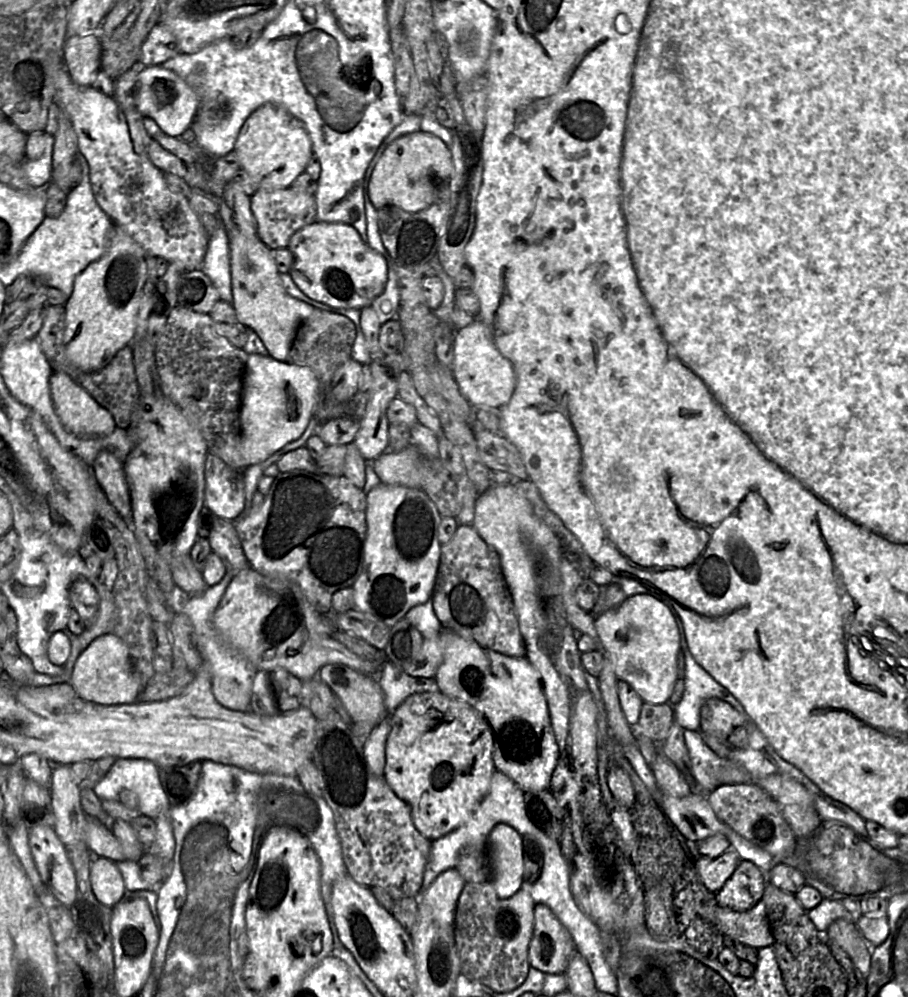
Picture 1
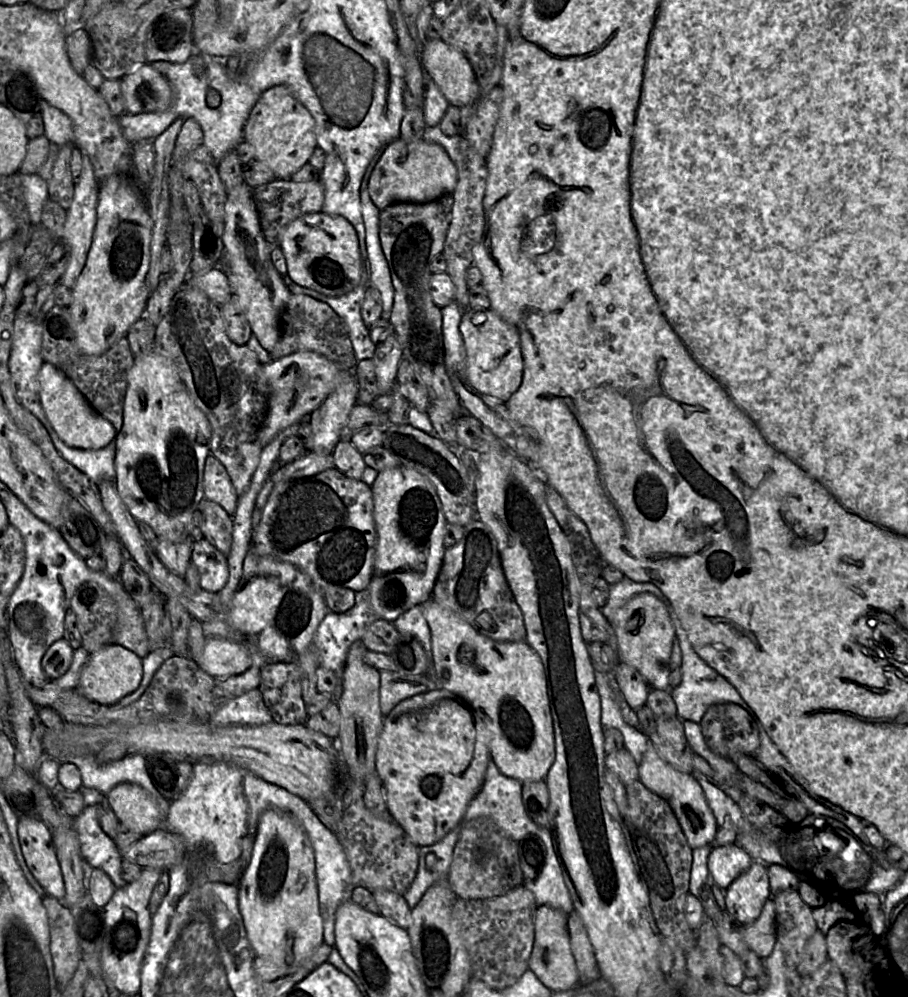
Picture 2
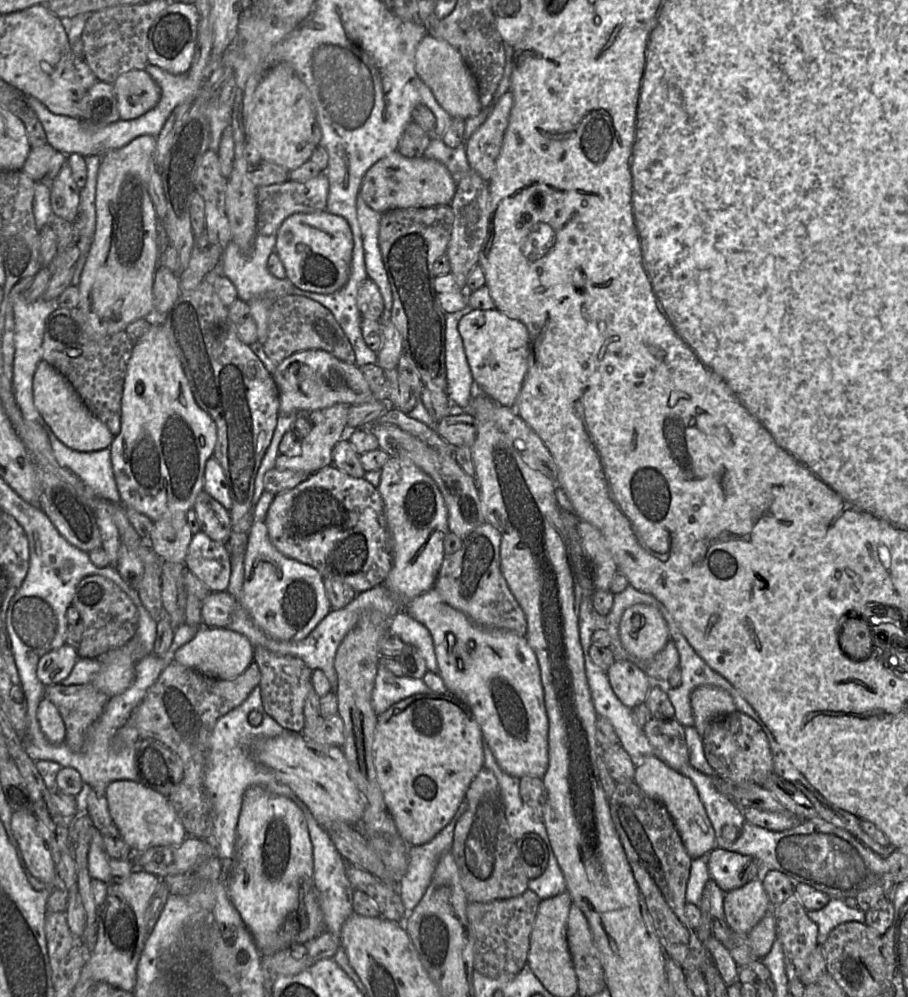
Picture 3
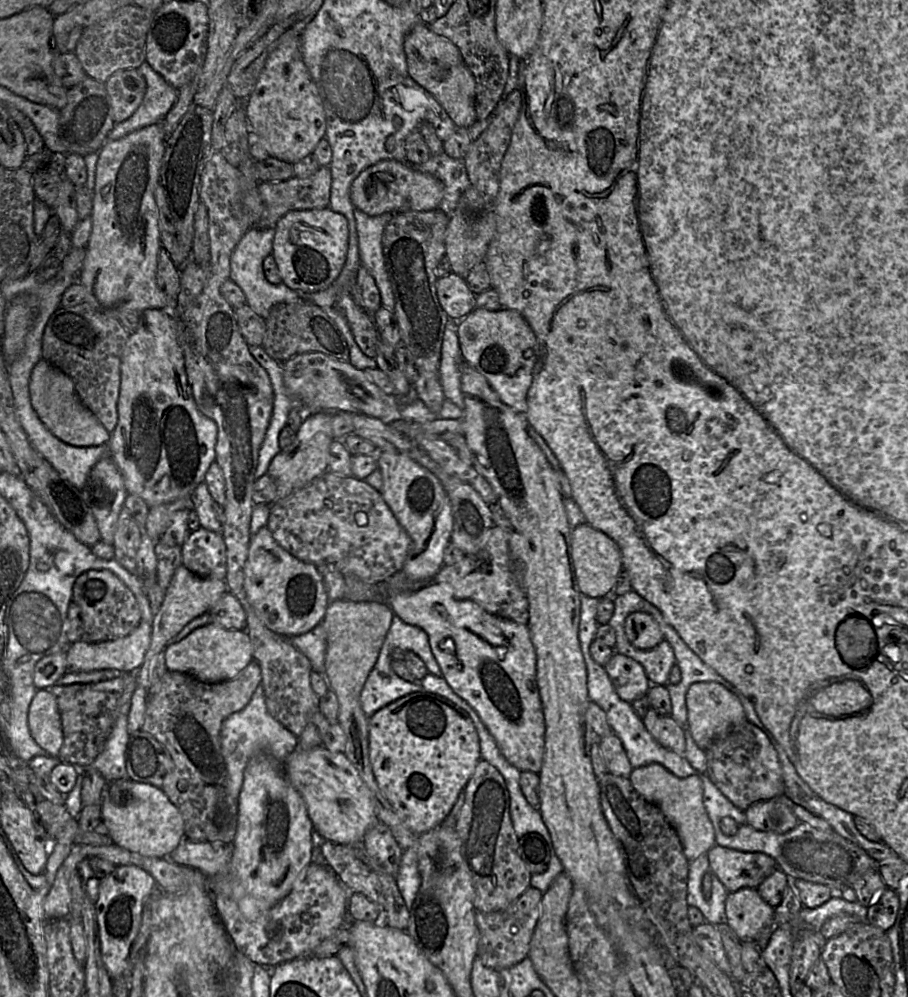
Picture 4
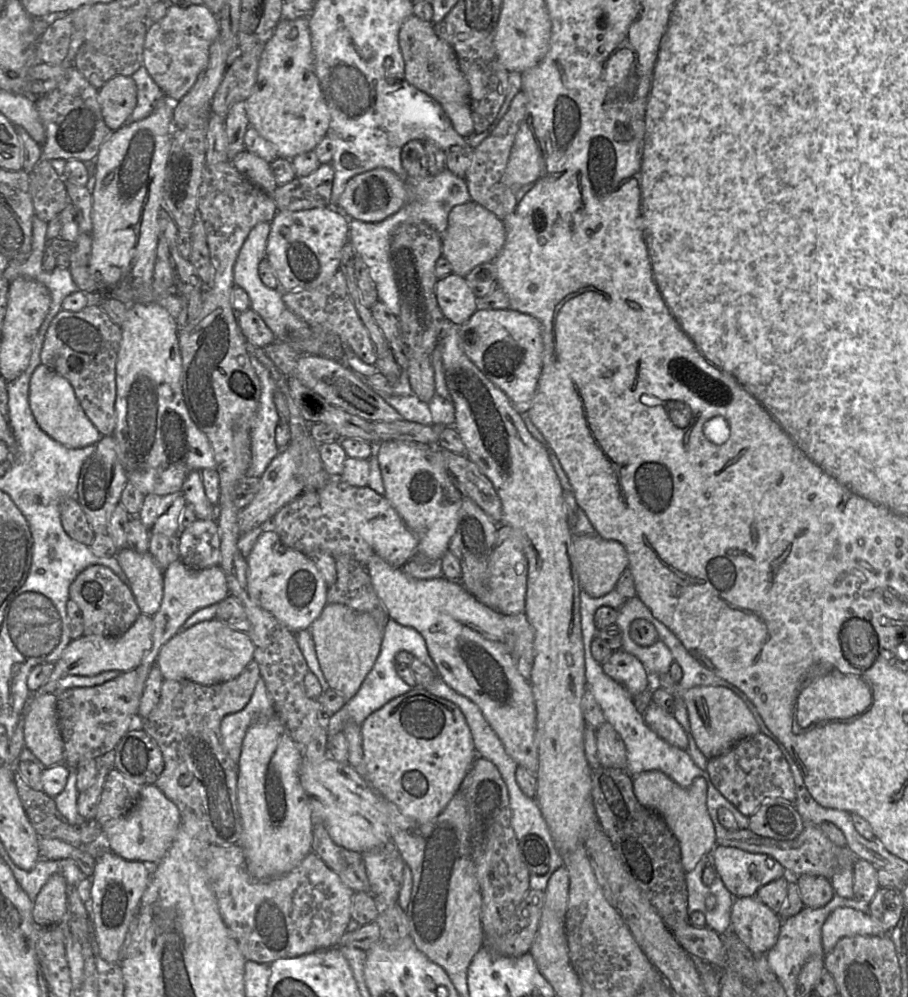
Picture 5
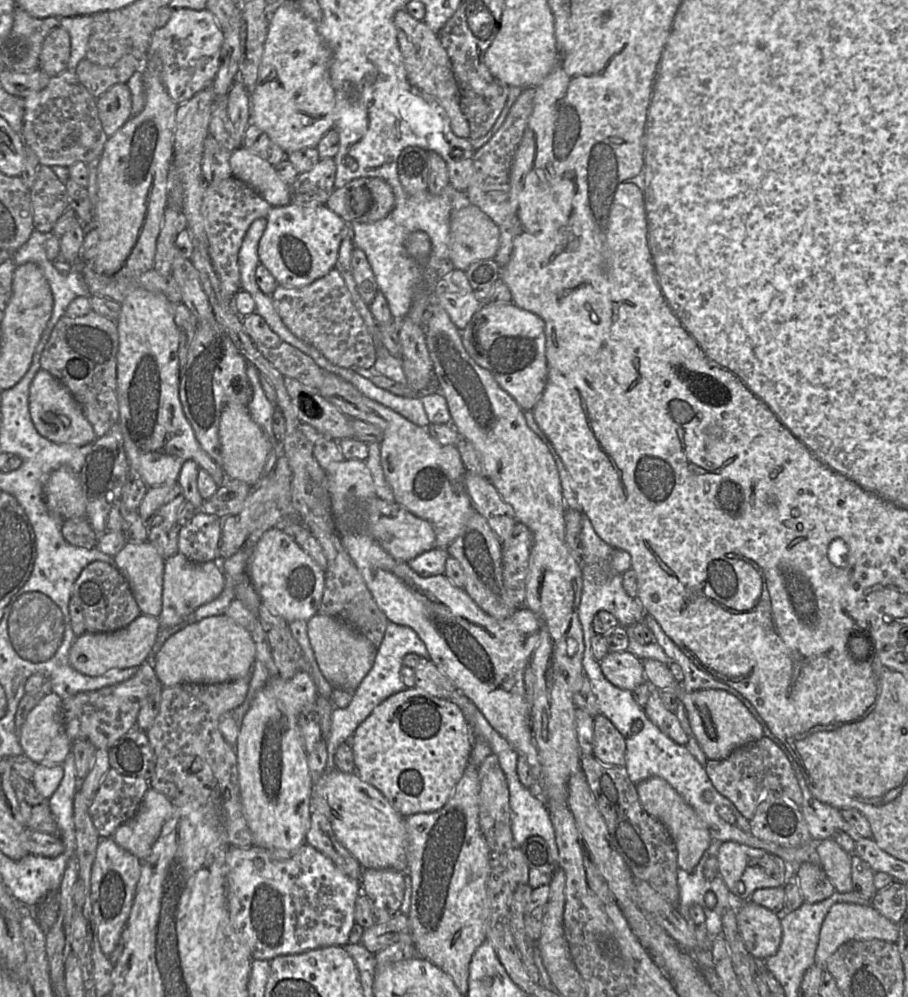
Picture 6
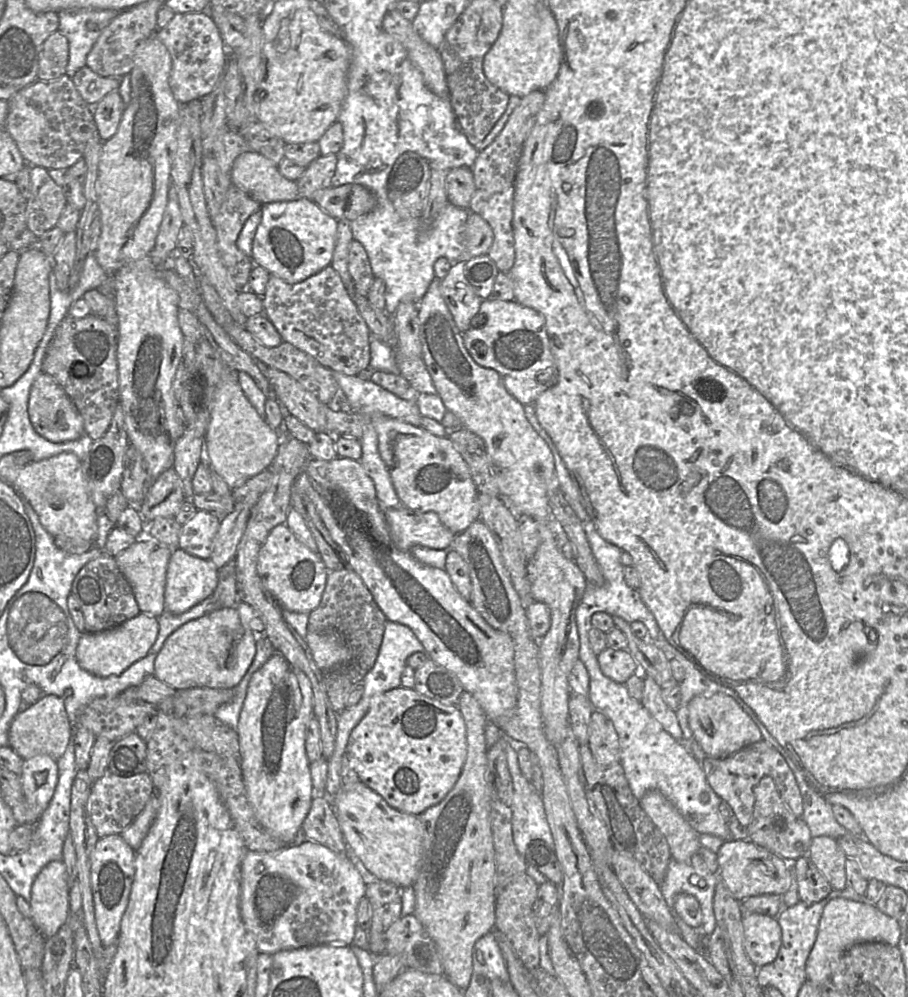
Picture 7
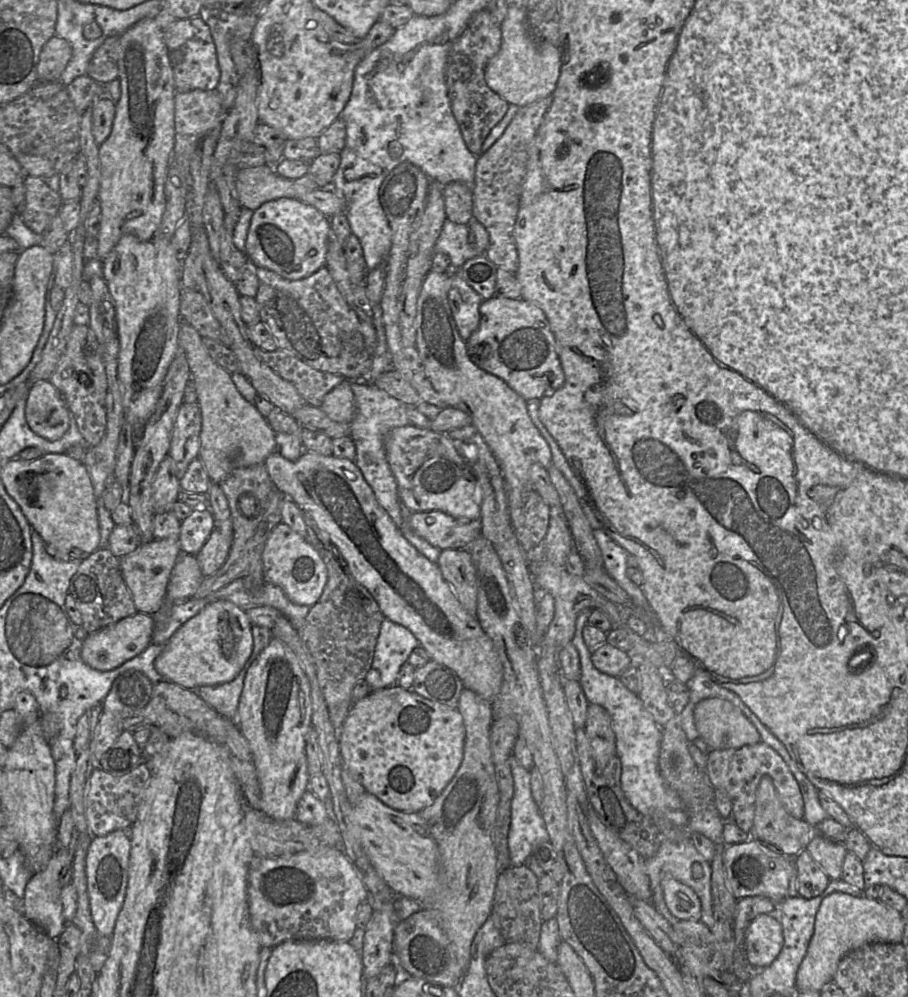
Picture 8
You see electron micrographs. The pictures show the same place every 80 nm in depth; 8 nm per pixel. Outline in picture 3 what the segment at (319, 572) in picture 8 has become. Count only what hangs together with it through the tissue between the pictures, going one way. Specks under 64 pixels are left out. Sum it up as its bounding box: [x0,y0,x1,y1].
[237,520,332,641]

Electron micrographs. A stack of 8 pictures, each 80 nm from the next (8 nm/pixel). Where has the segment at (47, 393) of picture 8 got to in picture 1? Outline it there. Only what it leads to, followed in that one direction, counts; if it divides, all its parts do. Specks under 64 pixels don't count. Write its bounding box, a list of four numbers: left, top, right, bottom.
[50,371,116,436]

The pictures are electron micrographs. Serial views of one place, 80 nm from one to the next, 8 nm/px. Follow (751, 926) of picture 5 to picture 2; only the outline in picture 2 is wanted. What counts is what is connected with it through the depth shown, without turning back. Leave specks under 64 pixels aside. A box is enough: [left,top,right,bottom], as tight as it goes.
[725,861,772,926]

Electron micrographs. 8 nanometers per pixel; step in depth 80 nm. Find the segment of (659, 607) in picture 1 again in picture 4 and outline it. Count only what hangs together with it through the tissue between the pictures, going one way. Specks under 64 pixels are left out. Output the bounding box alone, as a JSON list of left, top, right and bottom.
[624,612,664,650]

